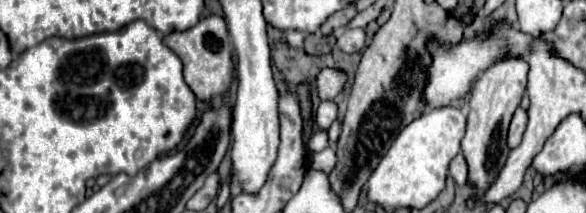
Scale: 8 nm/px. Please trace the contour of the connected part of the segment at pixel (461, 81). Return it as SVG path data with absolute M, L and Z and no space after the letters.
M498 27L498 31L492 35L492 37L486 37L486 35L480 35L476 39L466 39L466 41L460 41L460 45L446 45L446 47L440 47L436 43L430 45L430 51L432 51L432 65L428 69L428 85L424 89L424 101L430 105L430 107L444 107L444 105L450 105L452 101L456 99L462 99L464 95L470 93L470 85L472 81L488 67L492 65L496 59L502 59L506 55L512 55L512 57L524 57L526 51L528 51L528 45L530 45L530 37L524 35L522 31L516 31L512 27Z

